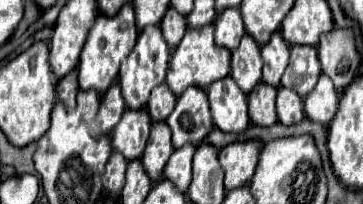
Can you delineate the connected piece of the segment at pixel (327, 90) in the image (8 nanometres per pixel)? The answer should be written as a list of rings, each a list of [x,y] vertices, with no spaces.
[[[321,75],[315,89],[305,97],[303,103],[305,103],[307,119],[321,123],[321,125],[329,125],[337,111],[339,93],[333,87],[333,81],[327,75]]]

